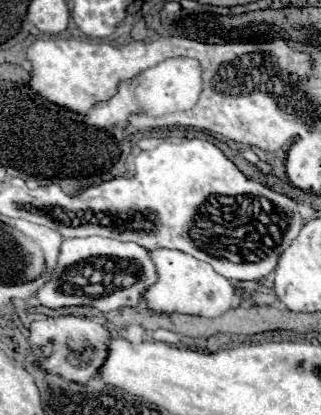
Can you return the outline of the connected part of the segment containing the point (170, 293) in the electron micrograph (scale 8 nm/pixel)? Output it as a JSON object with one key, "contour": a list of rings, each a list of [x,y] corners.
{"contour":[[[157,249],[149,251],[159,273],[157,285],[153,285],[145,293],[145,303],[161,313],[189,313],[189,315],[201,315],[201,317],[219,317],[233,305],[233,285],[215,269],[205,263],[197,261],[195,257],[189,257],[181,251],[171,249]]]}

